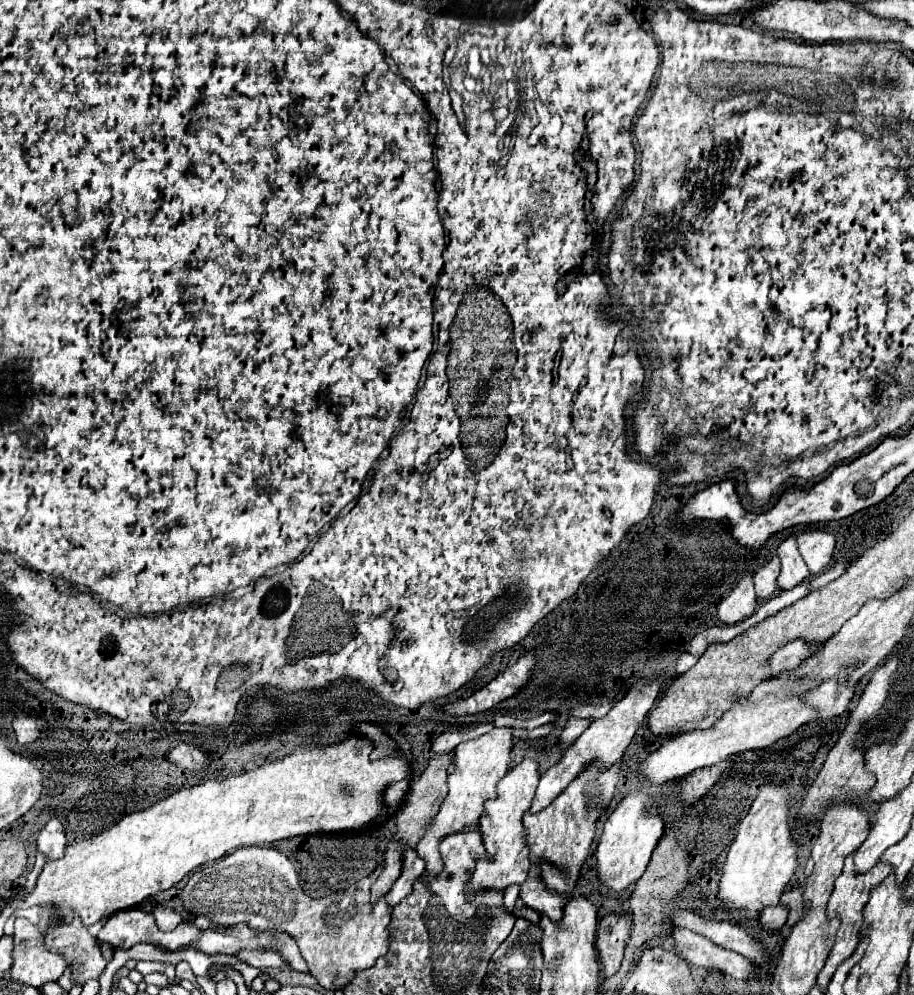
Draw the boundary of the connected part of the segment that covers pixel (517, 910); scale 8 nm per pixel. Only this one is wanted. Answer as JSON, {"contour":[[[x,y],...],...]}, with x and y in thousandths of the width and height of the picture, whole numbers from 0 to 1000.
{"contour":[[[566,903],[566,909],[563,909],[563,913],[561,913],[561,919],[563,919],[566,923],[581,925],[583,929],[590,927],[590,917],[583,917],[583,913],[579,913],[570,903]]]}

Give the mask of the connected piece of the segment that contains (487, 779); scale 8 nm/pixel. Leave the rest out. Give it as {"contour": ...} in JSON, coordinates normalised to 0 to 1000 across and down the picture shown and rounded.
{"contour":[[[539,732],[537,736],[520,742],[520,744],[511,744],[504,746],[498,752],[498,776],[491,780],[489,788],[491,788],[491,798],[482,808],[480,818],[474,822],[474,828],[467,832],[465,840],[461,842],[461,846],[456,848],[458,860],[465,864],[465,874],[469,878],[478,878],[485,872],[482,860],[480,860],[480,844],[504,836],[507,832],[522,828],[528,816],[528,806],[539,802],[542,796],[542,788],[544,784],[548,784],[559,768],[559,752],[561,752],[561,732]]]}

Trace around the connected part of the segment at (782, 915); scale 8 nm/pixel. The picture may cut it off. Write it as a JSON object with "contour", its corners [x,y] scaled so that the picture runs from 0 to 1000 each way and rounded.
{"contour":[[[850,909],[850,911],[839,911],[835,917],[833,917],[833,927],[835,927],[835,933],[837,935],[852,935],[859,927],[861,927],[861,919],[863,919],[863,913],[857,911],[857,909]]]}

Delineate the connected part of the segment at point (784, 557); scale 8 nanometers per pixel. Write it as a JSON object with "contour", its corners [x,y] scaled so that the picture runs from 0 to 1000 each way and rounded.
{"contour":[[[868,539],[859,541],[852,551],[850,551],[850,559],[854,561],[854,577],[850,581],[850,589],[854,593],[863,593],[872,587],[876,587],[883,579],[885,579],[885,573],[883,573],[883,567],[881,563],[876,561],[874,553],[872,553],[872,545]]]}

